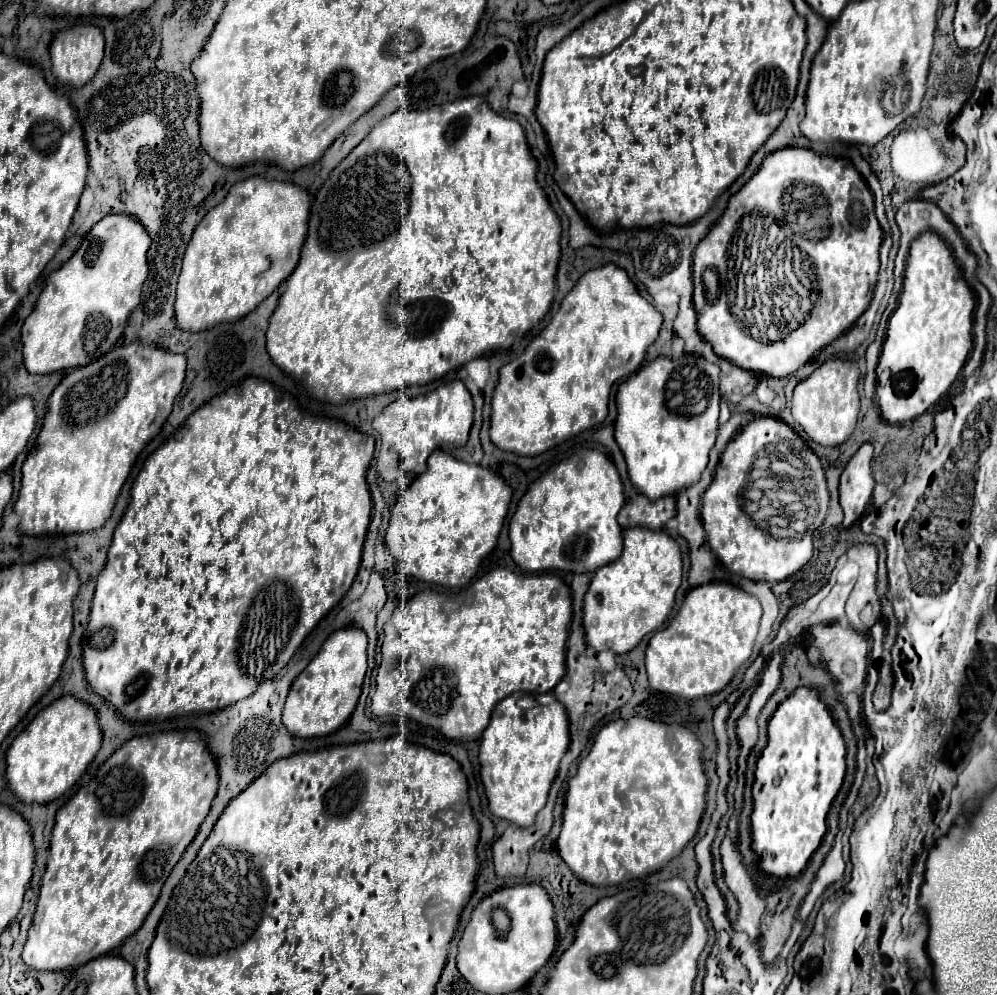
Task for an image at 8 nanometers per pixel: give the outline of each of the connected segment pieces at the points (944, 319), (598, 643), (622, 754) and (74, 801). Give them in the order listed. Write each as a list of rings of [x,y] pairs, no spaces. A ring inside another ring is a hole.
[[[923,232],[911,244],[911,254],[905,270],[903,292],[899,296],[897,310],[893,312],[887,324],[887,336],[881,350],[877,366],[877,404],[883,420],[889,424],[911,422],[915,416],[921,416],[929,406],[933,406],[953,384],[961,372],[971,348],[973,348],[973,312],[975,298],[969,284],[963,278],[963,272],[955,258],[951,256],[947,244],[935,232]]]
[[[633,526],[623,532],[623,538],[625,538],[625,548],[621,558],[611,564],[605,564],[595,572],[583,602],[585,638],[587,644],[597,652],[611,650],[615,654],[625,654],[631,652],[647,634],[657,632],[669,618],[669,612],[673,610],[673,602],[675,602],[675,592],[681,584],[681,574],[683,574],[681,550],[679,544],[667,532],[651,530],[645,526]]]
[[[619,718],[619,720],[613,720],[597,732],[589,754],[581,760],[577,774],[569,780],[565,810],[563,810],[561,836],[557,838],[557,850],[559,850],[559,844],[561,844],[559,856],[577,874],[577,878],[581,878],[583,882],[587,882],[591,886],[615,886],[615,884],[621,884],[621,882],[627,882],[627,880],[633,880],[633,878],[653,874],[653,872],[661,870],[667,862],[677,858],[681,854],[681,850],[693,840],[693,836],[699,828],[701,816],[705,812],[705,794],[707,794],[707,776],[705,776],[705,768],[703,768],[703,744],[699,742],[699,738],[689,728],[679,726],[679,724],[669,724],[667,726],[663,722],[653,722],[653,720],[647,720],[647,718],[629,718],[629,720]]]
[[[199,730],[135,736],[113,752],[101,764],[95,778],[55,814],[47,872],[41,882],[35,918],[23,948],[23,962],[35,970],[79,968],[81,964],[119,948],[125,938],[133,936],[159,898],[169,872],[209,814],[217,786],[217,762]]]

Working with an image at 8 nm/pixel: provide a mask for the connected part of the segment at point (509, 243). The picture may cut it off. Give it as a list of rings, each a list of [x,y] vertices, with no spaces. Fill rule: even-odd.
[[[467,96],[427,110],[397,110],[379,120],[361,144],[357,144],[329,174],[313,200],[309,234],[301,250],[301,260],[287,280],[287,288],[279,298],[267,328],[267,352],[273,364],[293,376],[307,392],[311,392],[313,398],[341,404],[353,398],[424,385],[491,350],[509,348],[549,312],[555,296],[557,264],[561,258],[561,224],[537,184],[537,166],[539,162],[529,150],[521,124],[493,112],[485,96]]]

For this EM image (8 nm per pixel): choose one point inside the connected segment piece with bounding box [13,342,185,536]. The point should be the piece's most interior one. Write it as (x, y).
(101, 415)

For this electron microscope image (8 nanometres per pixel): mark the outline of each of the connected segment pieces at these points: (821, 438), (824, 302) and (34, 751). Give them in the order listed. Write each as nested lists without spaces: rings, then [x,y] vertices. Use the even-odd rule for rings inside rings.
[[[827,360],[809,378],[799,382],[791,400],[791,414],[795,422],[821,446],[843,444],[857,426],[859,414],[859,368],[847,360]]]
[[[781,148],[779,152],[773,152],[763,160],[757,174],[737,194],[731,196],[723,216],[693,252],[693,302],[699,334],[713,346],[719,356],[731,360],[735,366],[741,366],[751,372],[761,372],[771,378],[791,376],[797,368],[807,364],[821,348],[825,348],[845,330],[849,330],[849,326],[853,326],[855,320],[869,308],[879,276],[881,242],[883,230],[879,228],[879,222],[875,218],[871,190],[867,188],[863,176],[859,176],[851,160],[823,156],[803,148]],[[755,208],[771,214],[777,222],[769,216],[759,218],[759,214],[745,218],[751,222],[753,232],[753,242],[745,262],[747,280],[743,274],[743,284],[747,284],[747,304],[753,306],[753,302],[749,300],[749,290],[751,278],[755,280],[759,268],[755,266],[755,262],[759,260],[759,264],[765,264],[763,242],[781,244],[785,240],[783,234],[787,236],[787,240],[791,240],[791,244],[795,244],[795,248],[811,256],[819,288],[819,300],[815,302],[809,318],[799,328],[791,330],[775,342],[769,342],[769,338],[765,336],[761,340],[757,336],[755,320],[751,320],[751,316],[743,314],[743,310],[735,306],[737,288],[741,280],[729,276],[731,256],[727,248],[735,236],[735,228],[739,228],[739,220]],[[753,244],[759,244],[757,258],[753,252]]]
[[[67,694],[43,708],[7,750],[7,784],[25,804],[47,804],[63,796],[87,770],[101,748],[101,728],[95,708]]]

